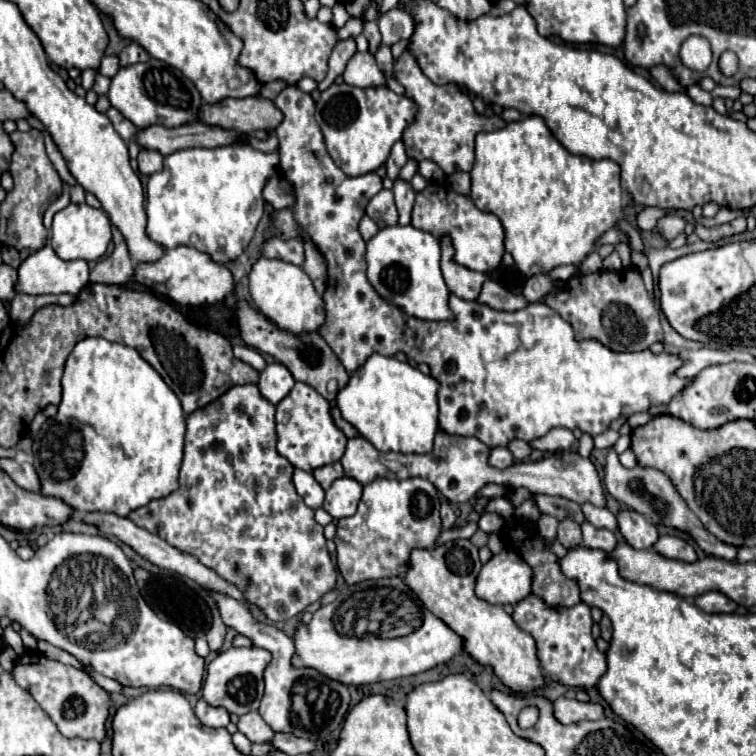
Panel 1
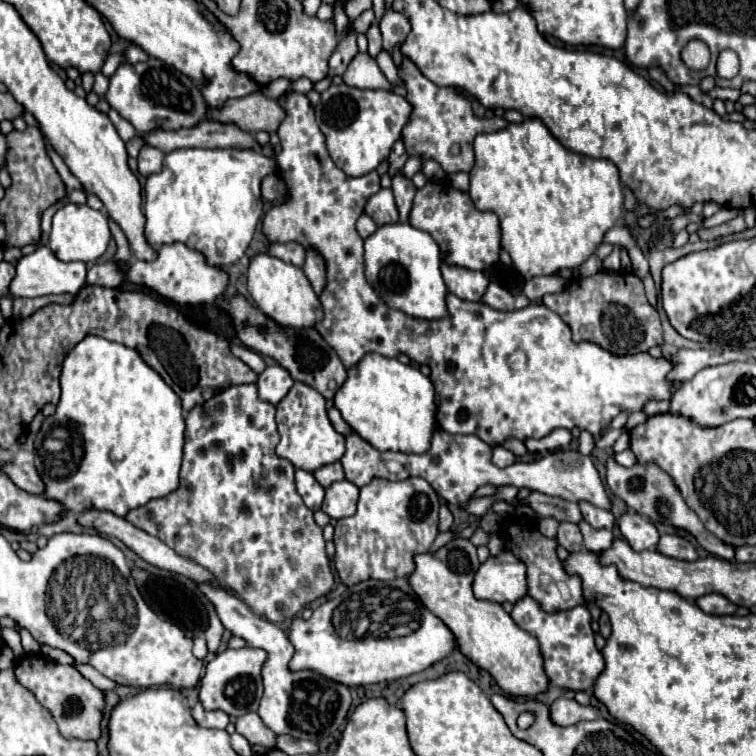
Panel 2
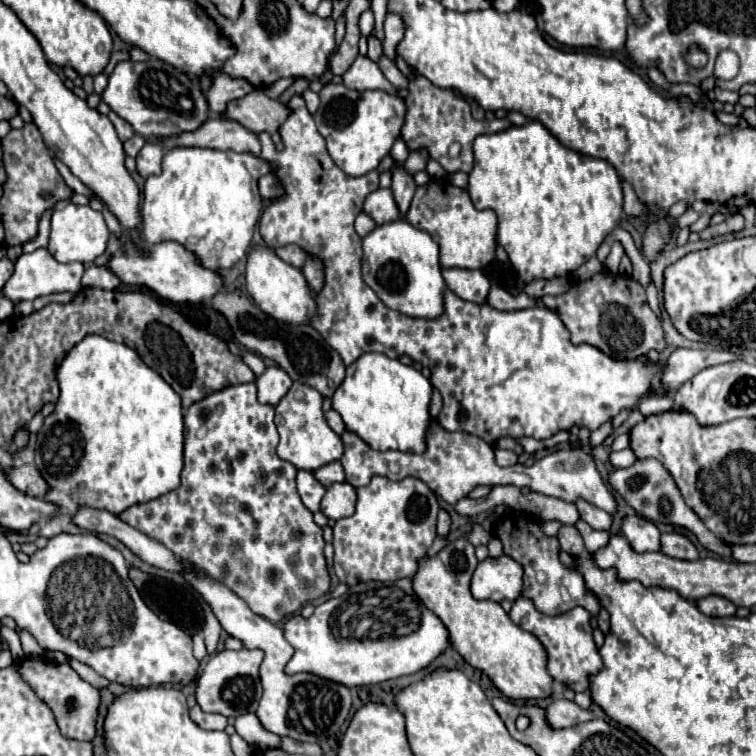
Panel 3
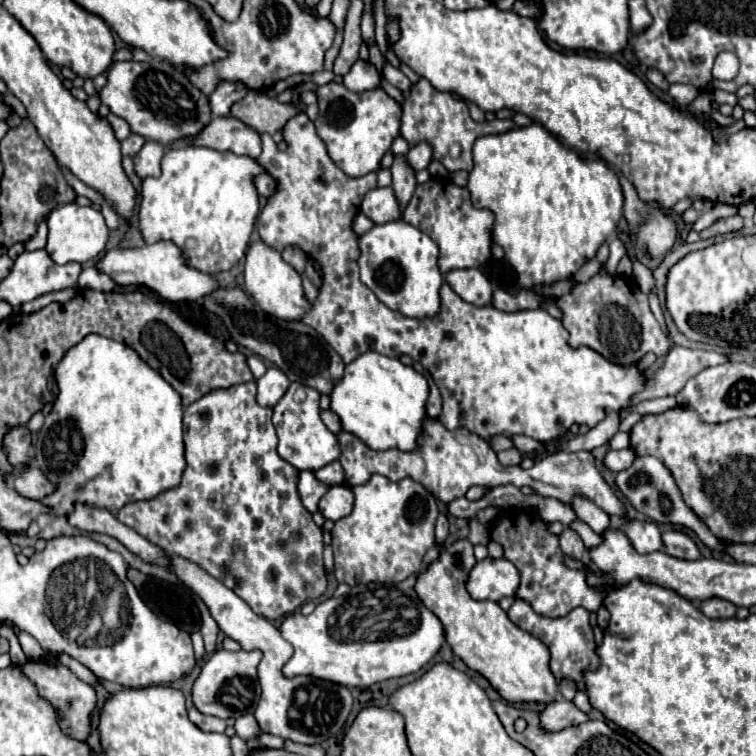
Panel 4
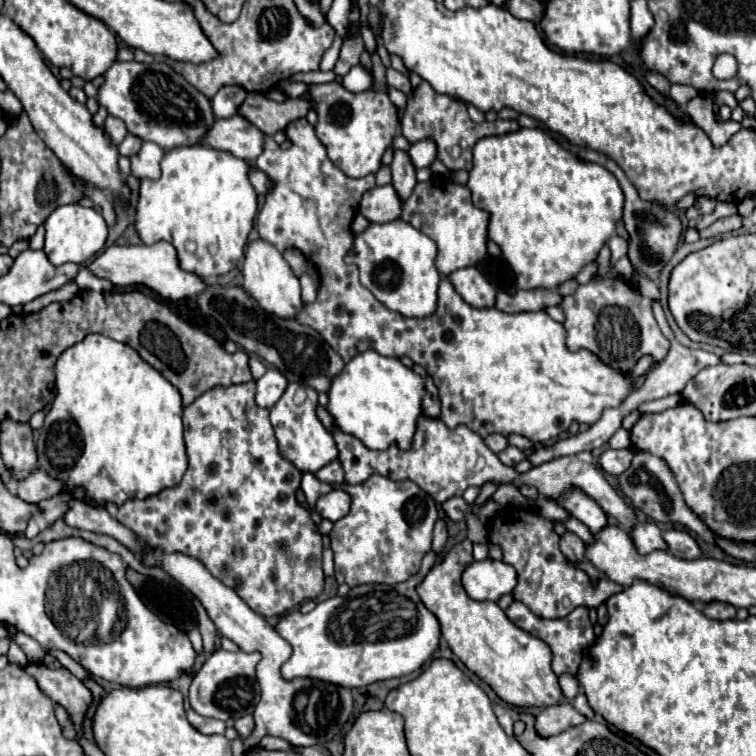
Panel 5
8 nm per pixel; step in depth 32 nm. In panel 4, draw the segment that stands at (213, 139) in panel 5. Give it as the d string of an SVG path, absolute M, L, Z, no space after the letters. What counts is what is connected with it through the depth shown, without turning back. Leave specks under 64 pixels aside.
M234 116L214 118L196 138L186 138L186 142L214 150L230 150L238 156L250 156L254 160L262 152L260 134Z

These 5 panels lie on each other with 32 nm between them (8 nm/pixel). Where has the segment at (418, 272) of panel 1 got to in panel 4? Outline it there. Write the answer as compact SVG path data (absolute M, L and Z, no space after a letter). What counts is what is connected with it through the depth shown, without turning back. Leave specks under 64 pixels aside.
M394 220L374 224L358 238L358 248L362 284L366 284L390 310L402 312L410 318L434 316L440 310L440 286L444 280L436 264L438 246L428 234L420 232L412 224L406 224L404 220Z

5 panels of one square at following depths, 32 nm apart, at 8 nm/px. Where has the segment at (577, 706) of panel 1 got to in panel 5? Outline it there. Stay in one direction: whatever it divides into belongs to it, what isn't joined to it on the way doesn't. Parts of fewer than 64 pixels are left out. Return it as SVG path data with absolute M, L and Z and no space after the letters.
M564 702L564 704L558 704L558 706L544 708L536 716L534 728L536 728L538 736L548 738L548 736L556 736L556 734L560 734L560 732L564 732L572 726L578 726L582 722L586 722L586 718L580 712L576 712L570 702Z

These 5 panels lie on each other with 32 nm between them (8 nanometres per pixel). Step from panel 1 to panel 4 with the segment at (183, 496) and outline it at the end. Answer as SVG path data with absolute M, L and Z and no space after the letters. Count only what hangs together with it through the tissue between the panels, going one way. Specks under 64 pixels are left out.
M246 382L246 384L236 384L230 388L218 388L208 392L208 396L202 396L200 400L196 400L196 404L190 404L184 410L184 444L186 444L186 460L188 466L184 470L182 482L176 488L170 488L166 492L162 492L160 496L152 498L152 500L140 500L140 502L132 502L126 504L124 508L118 510L116 518L134 528L136 532L140 532L140 536L144 536L146 540L150 540L152 544L164 548L168 554L176 554L176 556L184 556L196 564L200 564L206 572L210 572L216 580L220 580L222 584L226 584L230 590L234 590L256 614L268 618L268 620L276 620L276 618L284 618L286 614L292 614L298 606L302 606L308 600L316 600L318 596L322 596L322 592L326 590L326 572L324 572L324 564L322 564L322 550L324 550L324 542L322 542L322 530L320 526L314 524L312 514L304 508L300 496L298 496L298 488L296 488L296 480L298 480L298 470L288 464L286 460L282 460L276 452L276 430L272 426L272 410L258 406L256 404L256 382Z

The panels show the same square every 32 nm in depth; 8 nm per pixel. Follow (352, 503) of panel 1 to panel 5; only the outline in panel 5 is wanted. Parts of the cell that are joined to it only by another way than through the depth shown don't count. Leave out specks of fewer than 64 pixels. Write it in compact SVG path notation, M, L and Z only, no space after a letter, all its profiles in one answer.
M332 490L320 496L320 500L316 500L316 512L330 522L344 518L348 510L350 510L350 496L342 490Z

